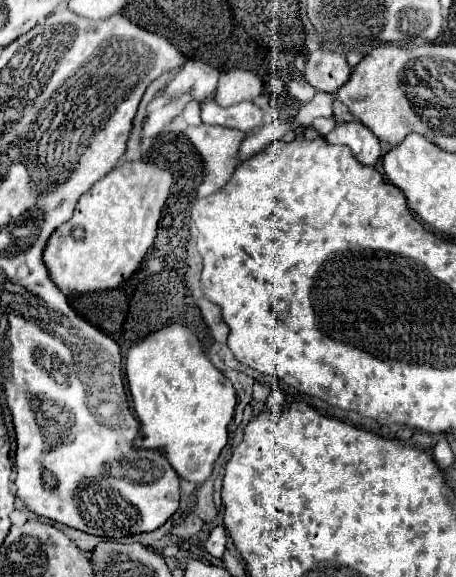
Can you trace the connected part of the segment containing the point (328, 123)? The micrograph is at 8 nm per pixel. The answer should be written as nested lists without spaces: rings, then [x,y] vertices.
[[[316,118],[316,120],[312,122],[312,126],[314,126],[314,130],[316,130],[320,136],[326,136],[328,132],[334,130],[336,118]]]

